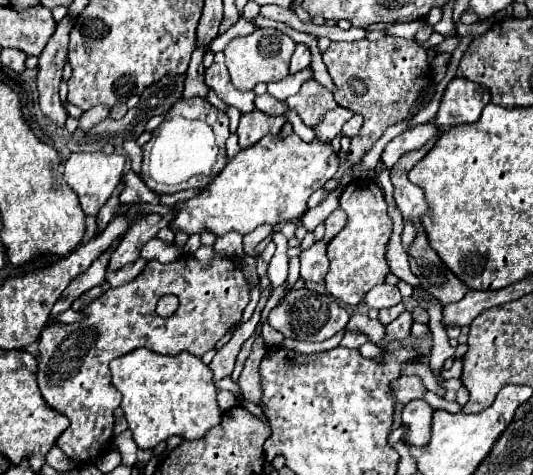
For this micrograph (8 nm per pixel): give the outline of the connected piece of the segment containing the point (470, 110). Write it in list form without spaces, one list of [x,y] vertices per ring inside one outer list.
[[[454,77],[440,99],[436,125],[452,127],[462,123],[474,123],[478,121],[482,109],[488,103],[490,103],[488,89],[470,79]]]

